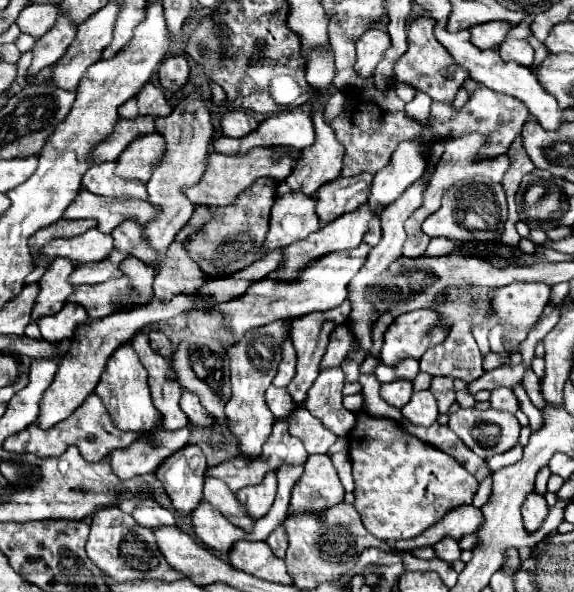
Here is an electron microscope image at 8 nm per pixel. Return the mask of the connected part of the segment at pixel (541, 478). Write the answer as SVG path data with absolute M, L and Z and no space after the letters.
M545 466L543 470L539 470L539 476L537 476L537 482L535 482L535 492L539 494L539 496L545 496L547 494L547 478L551 476L551 472L549 472L549 468Z

